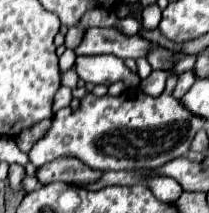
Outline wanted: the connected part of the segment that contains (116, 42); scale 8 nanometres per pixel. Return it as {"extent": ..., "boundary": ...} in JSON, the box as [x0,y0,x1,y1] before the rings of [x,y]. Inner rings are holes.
{"extent":[74,29,150,59],"boundary":[[[86,29],[80,45],[74,49],[76,55],[116,55],[120,59],[146,57],[150,41],[134,35],[126,37],[116,29]]]}

